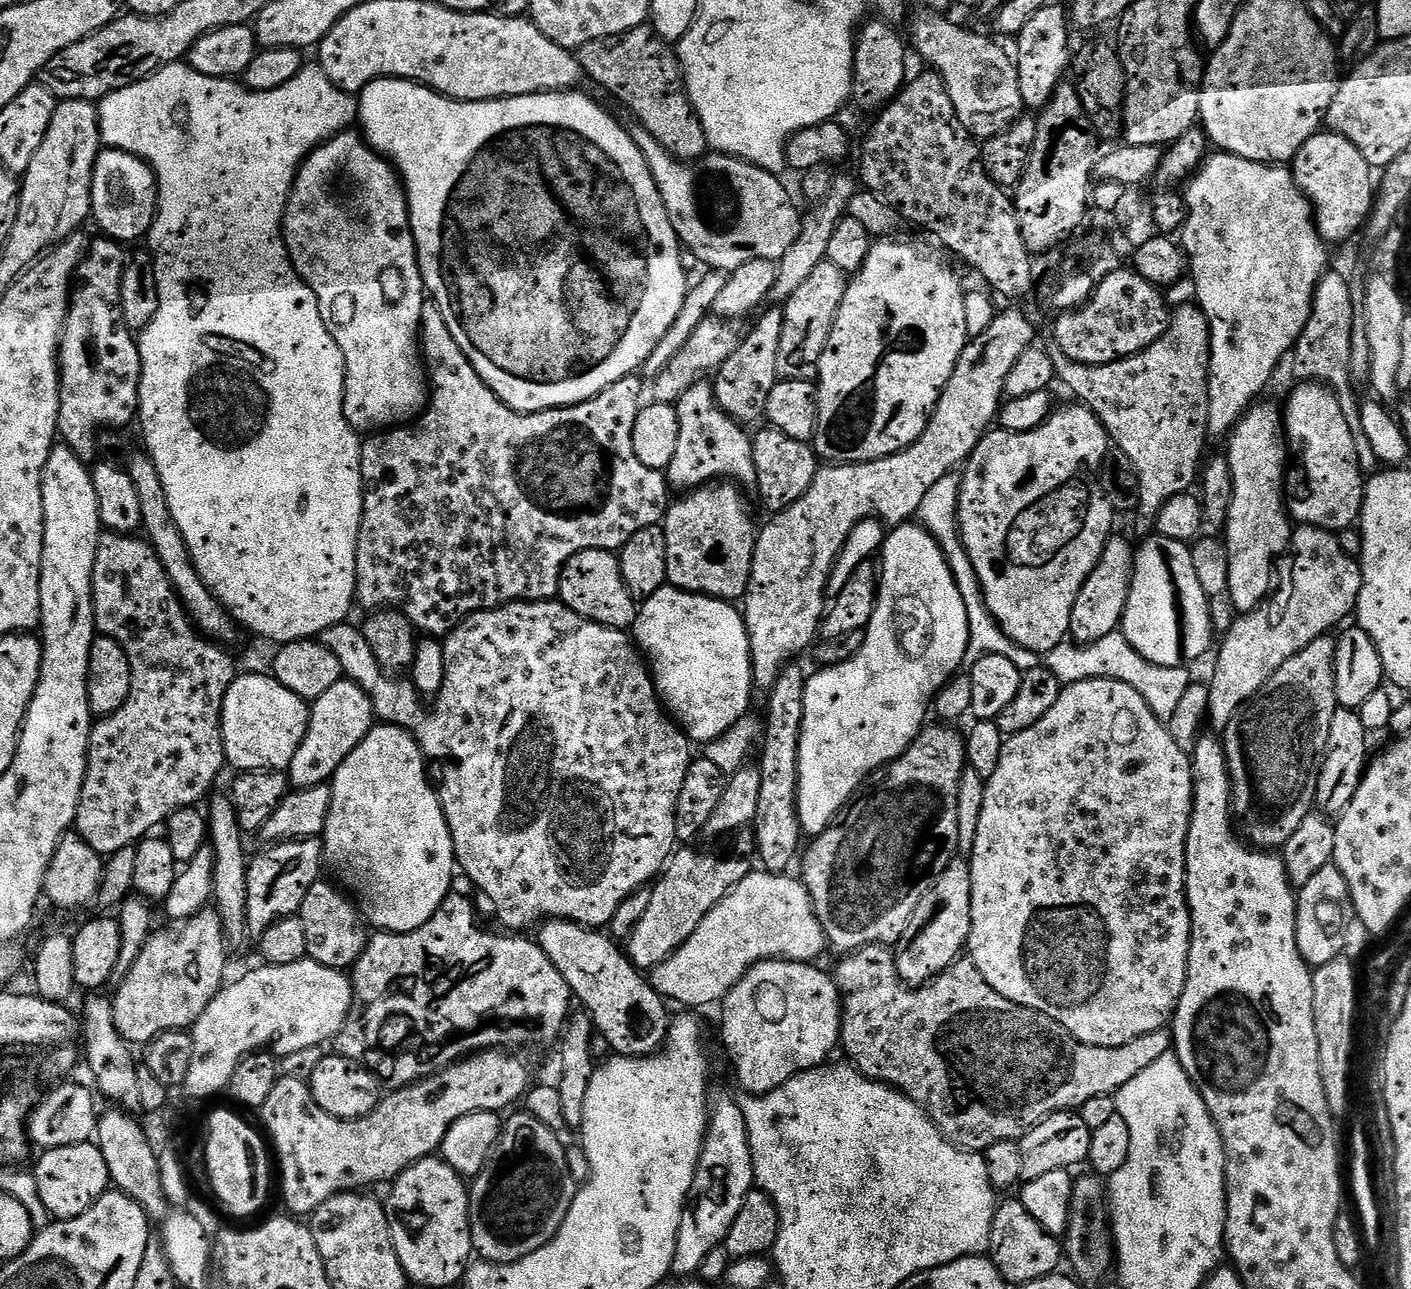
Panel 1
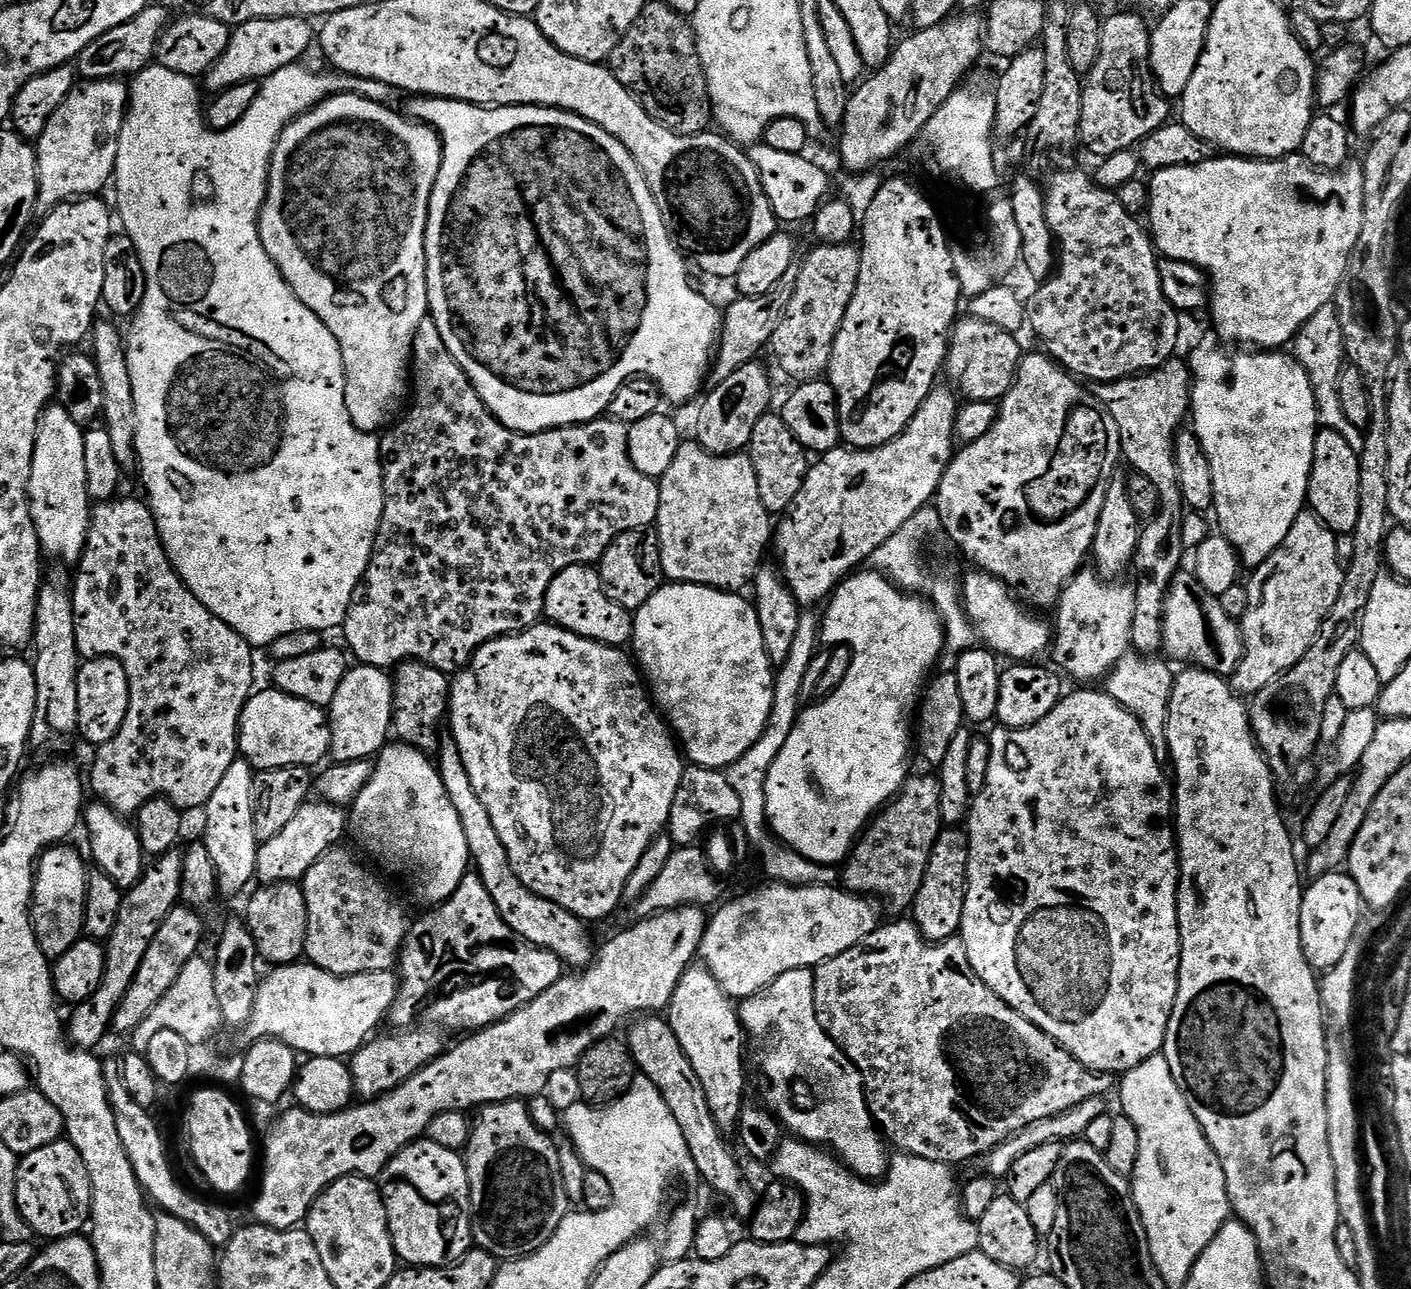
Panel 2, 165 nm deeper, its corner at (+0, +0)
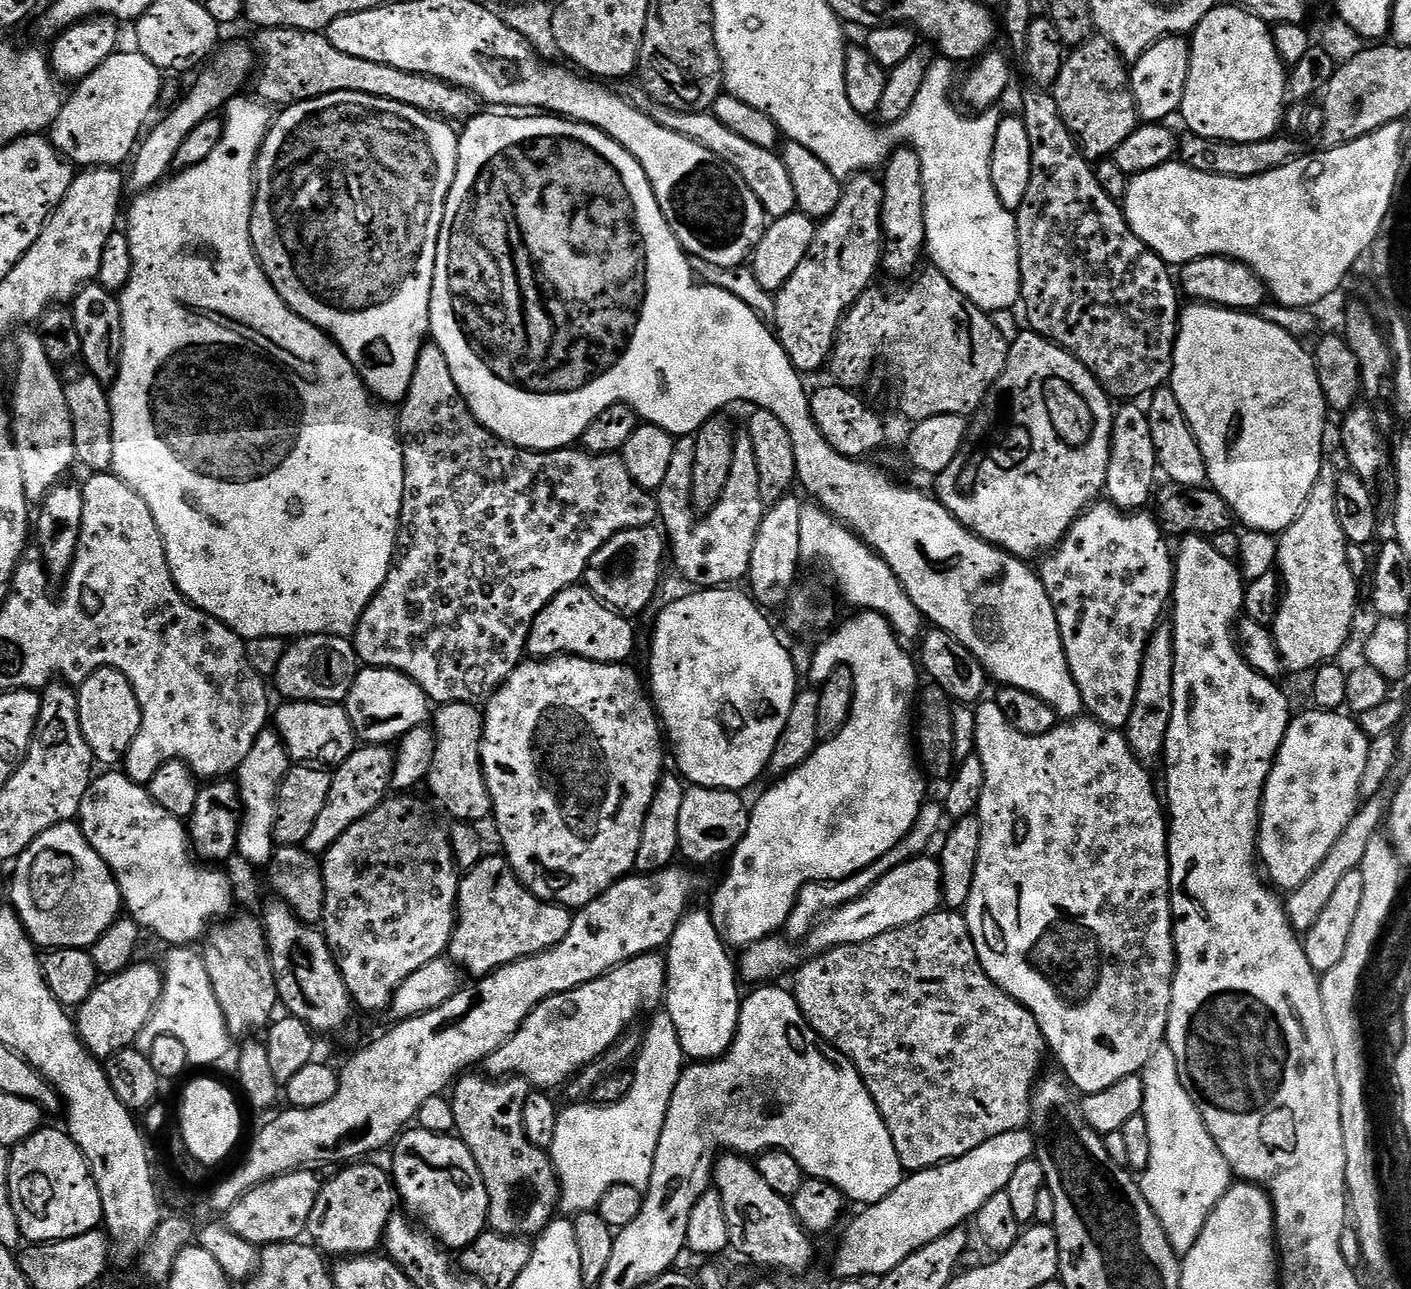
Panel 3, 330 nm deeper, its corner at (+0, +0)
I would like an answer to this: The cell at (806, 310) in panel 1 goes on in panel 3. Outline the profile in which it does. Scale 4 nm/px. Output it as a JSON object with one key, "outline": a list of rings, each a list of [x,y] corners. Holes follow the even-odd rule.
{"outline":[[[857,172],[850,177],[842,187],[842,198],[838,198],[838,207],[834,214],[830,214],[827,220],[817,227],[814,234],[814,242],[810,242],[810,250],[806,258],[802,258],[802,266],[790,274],[790,282],[782,286],[775,293],[776,305],[772,308],[772,316],[776,319],[774,331],[780,339],[781,346],[786,350],[792,365],[801,374],[816,372],[820,367],[827,365],[832,359],[832,348],[836,344],[836,332],[840,329],[840,323],[844,315],[853,308],[859,296],[866,289],[873,287],[876,276],[876,268],[881,267],[884,254],[884,186],[875,175],[866,172]]]}

